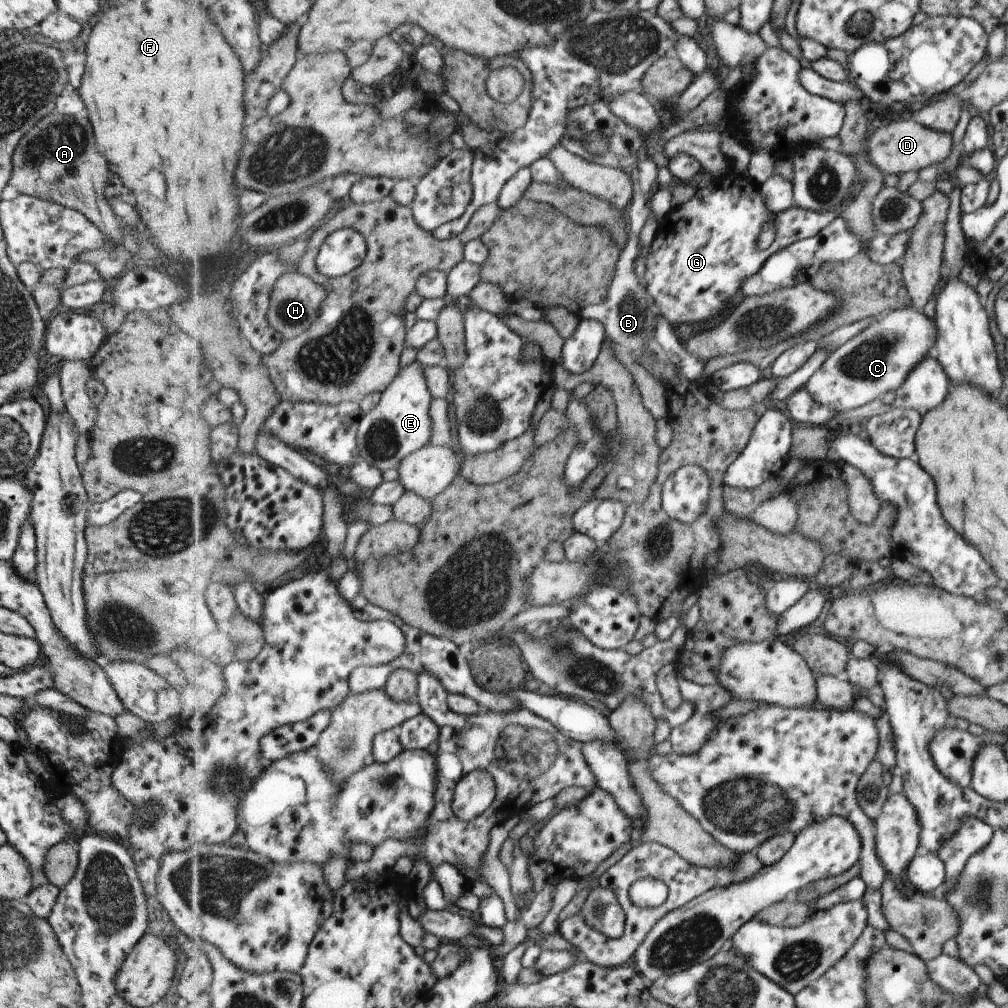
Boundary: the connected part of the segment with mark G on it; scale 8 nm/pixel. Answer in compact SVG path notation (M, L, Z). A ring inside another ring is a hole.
M733 171L721 174L711 186L698 189L696 195L678 208L673 208L661 223L659 223L657 236L647 260L647 274L643 281L647 291L651 294L661 314L671 322L673 329L681 324L695 324L705 322L709 318L719 316L727 302L743 288L745 278L751 278L763 269L767 260L778 251L788 248L804 239L818 236L833 220L841 216L842 209L836 211L815 212L792 207L785 212L771 212L763 198L762 186L751 180L749 174L738 174ZM773 224L777 228L775 242L763 250L759 246L759 236L763 228Z

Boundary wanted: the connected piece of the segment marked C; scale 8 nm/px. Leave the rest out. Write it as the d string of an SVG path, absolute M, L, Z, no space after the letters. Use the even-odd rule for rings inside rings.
M912 306L889 311L831 353L806 388L815 402L836 413L881 398L885 392L899 388L907 374L930 353L934 347L934 329L934 320Z

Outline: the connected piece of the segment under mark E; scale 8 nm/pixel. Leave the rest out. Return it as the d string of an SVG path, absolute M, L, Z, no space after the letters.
M414 361L402 368L398 377L382 393L380 404L362 416L357 438L361 459L385 472L398 469L405 458L430 444L434 434L430 412L433 402L434 396L422 364Z

